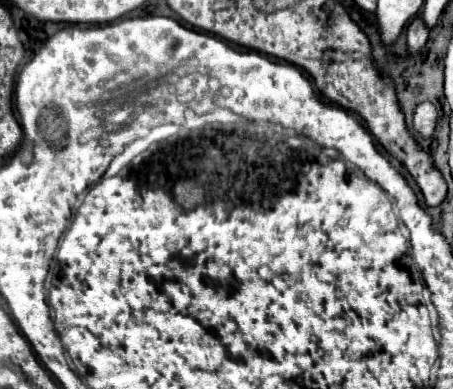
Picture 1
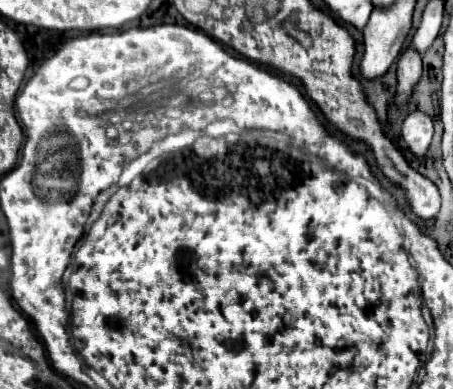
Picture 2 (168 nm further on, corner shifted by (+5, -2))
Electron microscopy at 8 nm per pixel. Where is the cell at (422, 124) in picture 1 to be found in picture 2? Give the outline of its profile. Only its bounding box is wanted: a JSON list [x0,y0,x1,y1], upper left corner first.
[401,110,433,156]

